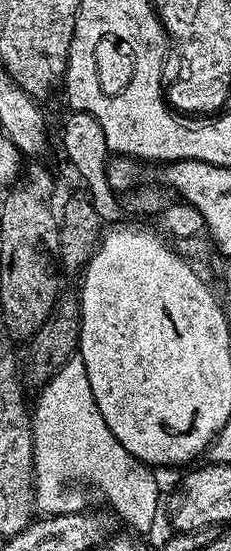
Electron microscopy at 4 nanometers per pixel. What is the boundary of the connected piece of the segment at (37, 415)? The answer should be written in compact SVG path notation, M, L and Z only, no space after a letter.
M77 356L65 360L57 373L38 391L39 399L31 410L31 435L35 441L35 508L40 515L74 514L75 489L86 482L92 482L107 497L107 502L139 532L145 532L152 523L153 515L161 502L159 482L152 471L138 462L132 454L109 432L109 424L105 424L105 416L101 416L101 408L97 408L97 400L93 397L93 388L89 384L89 372L85 372L85 360Z

